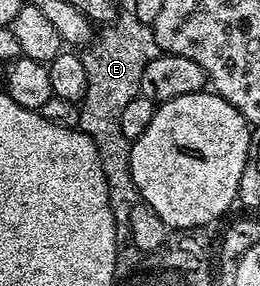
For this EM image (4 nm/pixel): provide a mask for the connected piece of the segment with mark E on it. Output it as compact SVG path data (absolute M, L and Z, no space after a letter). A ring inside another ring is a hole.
M135 18L117 19L104 33L97 35L83 57L86 70L86 92L80 104L79 131L86 133L96 144L98 158L102 162L102 174L108 187L110 214L114 214L116 238L120 242L131 241L130 212L138 202L138 193L130 170L132 141L122 134L122 110L130 98L140 95L142 70L155 56L161 55L152 29Z

